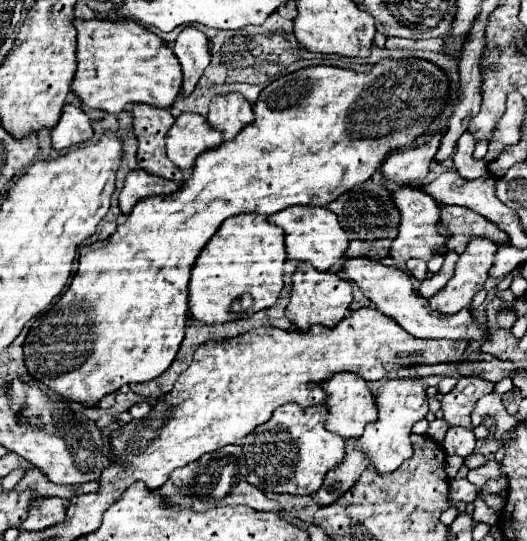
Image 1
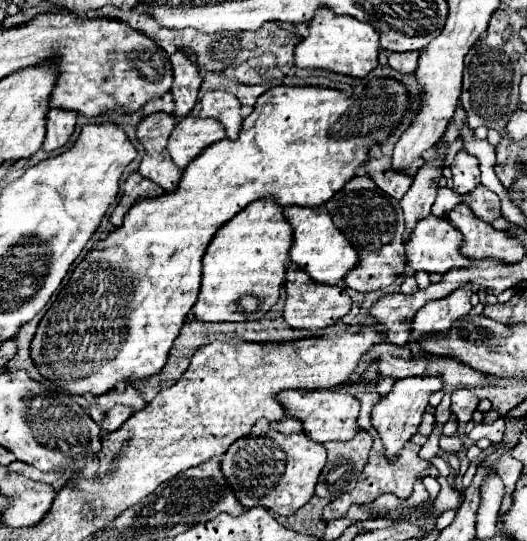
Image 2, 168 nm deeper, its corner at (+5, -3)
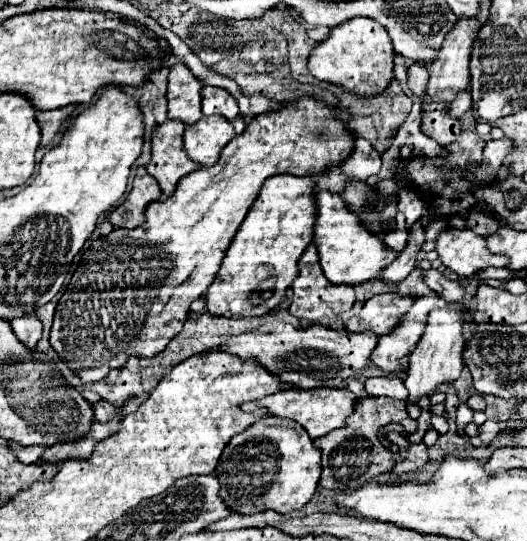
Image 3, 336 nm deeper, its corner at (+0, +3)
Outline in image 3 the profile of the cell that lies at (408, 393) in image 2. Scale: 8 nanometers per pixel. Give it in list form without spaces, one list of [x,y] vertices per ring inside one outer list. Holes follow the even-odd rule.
[[[447,304],[443,308],[435,308],[429,314],[427,330],[421,336],[417,348],[409,356],[409,372],[405,380],[405,388],[409,390],[411,402],[419,400],[421,396],[431,396],[435,388],[443,382],[453,382],[459,378],[463,370],[463,318],[457,304]]]

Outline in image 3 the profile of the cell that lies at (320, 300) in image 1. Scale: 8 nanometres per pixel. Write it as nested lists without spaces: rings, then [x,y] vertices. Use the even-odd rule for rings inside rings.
[[[307,264],[305,270],[311,270],[305,278],[303,278],[303,272],[299,274],[299,278],[293,282],[291,290],[291,306],[289,306],[289,312],[295,316],[295,318],[305,318],[305,320],[319,320],[323,316],[337,316],[337,314],[343,314],[343,312],[349,312],[355,304],[355,290],[351,286],[333,286],[333,282],[329,282],[323,274],[319,274],[319,268],[317,264]]]

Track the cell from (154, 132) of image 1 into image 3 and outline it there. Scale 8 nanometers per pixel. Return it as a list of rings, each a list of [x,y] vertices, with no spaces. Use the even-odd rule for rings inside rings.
[[[167,120],[155,128],[151,138],[151,160],[147,172],[159,182],[165,196],[171,196],[177,182],[189,172],[201,168],[199,162],[187,158],[183,148],[185,124],[177,120]]]

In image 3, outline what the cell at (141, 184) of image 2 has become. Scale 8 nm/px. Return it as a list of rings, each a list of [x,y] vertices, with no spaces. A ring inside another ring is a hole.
[[[137,172],[133,190],[127,194],[125,202],[107,214],[113,228],[137,228],[145,222],[145,208],[161,198],[161,188],[153,176],[147,172]]]

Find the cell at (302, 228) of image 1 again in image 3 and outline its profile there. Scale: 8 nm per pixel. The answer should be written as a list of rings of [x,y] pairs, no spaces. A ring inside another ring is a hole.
[[[317,192],[317,224],[315,224],[315,238],[319,250],[321,268],[333,284],[347,284],[357,286],[369,280],[377,280],[381,272],[397,258],[395,250],[389,250],[381,238],[369,234],[361,220],[351,212],[345,210],[345,202],[341,202],[339,194],[333,192]]]

